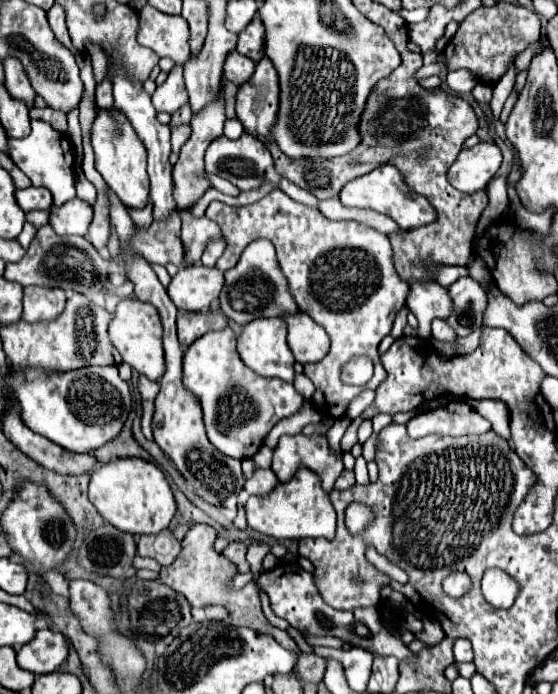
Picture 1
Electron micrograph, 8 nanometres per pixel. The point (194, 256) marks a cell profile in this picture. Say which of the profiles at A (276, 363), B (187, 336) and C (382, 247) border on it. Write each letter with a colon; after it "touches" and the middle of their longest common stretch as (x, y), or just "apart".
A: apart
B: apart
C: touches (213, 221)

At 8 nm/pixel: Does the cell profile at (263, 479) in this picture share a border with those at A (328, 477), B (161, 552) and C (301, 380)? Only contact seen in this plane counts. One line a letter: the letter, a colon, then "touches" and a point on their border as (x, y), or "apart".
A: touches (275, 475)
B: apart
C: apart

